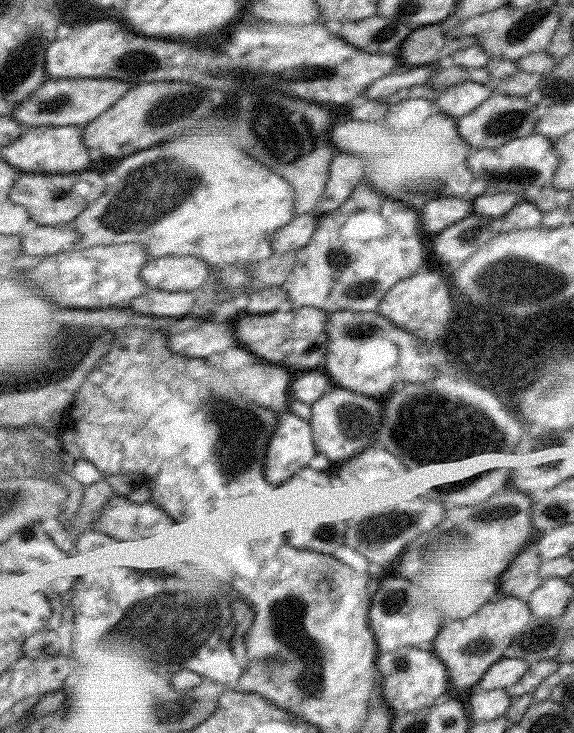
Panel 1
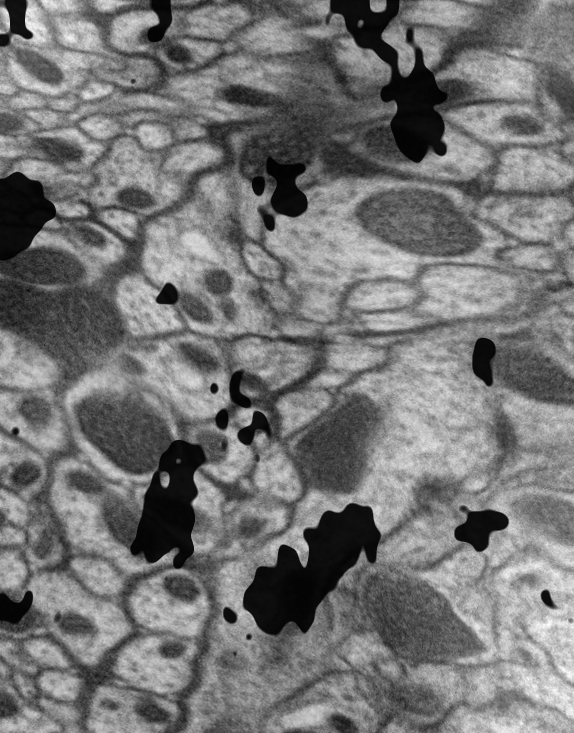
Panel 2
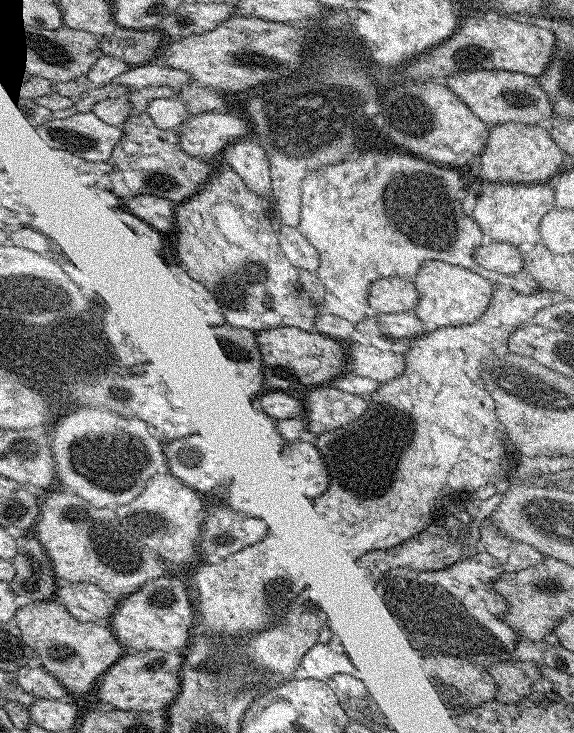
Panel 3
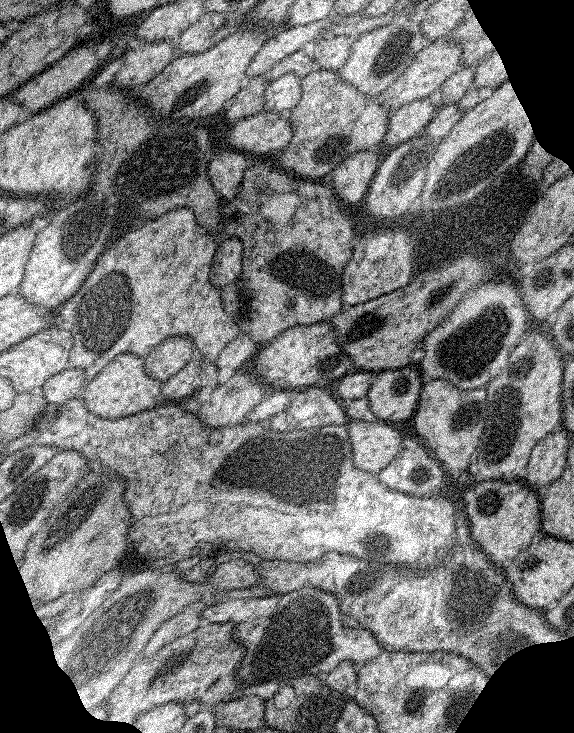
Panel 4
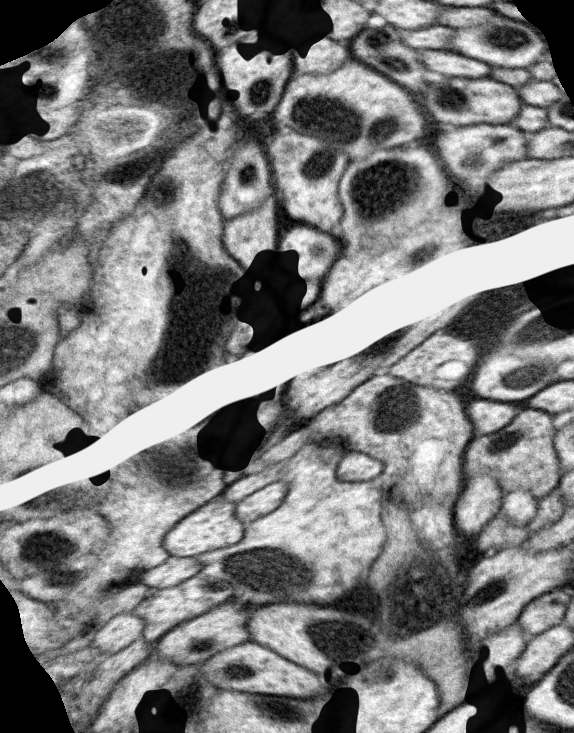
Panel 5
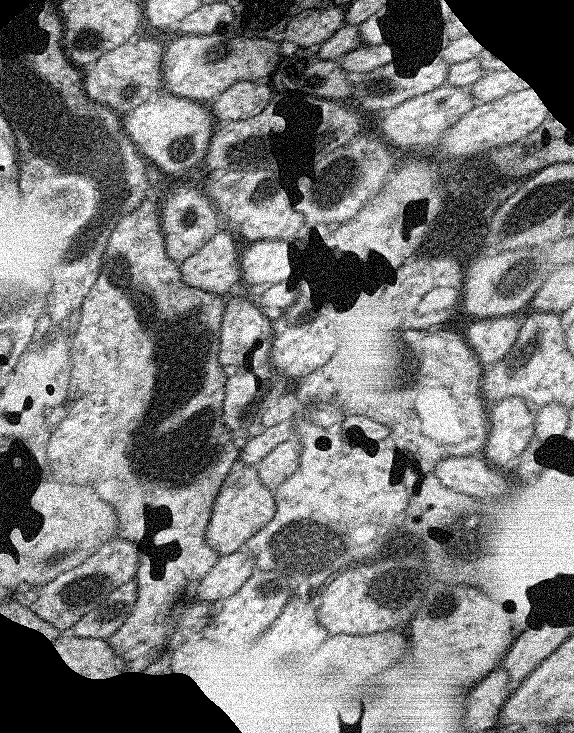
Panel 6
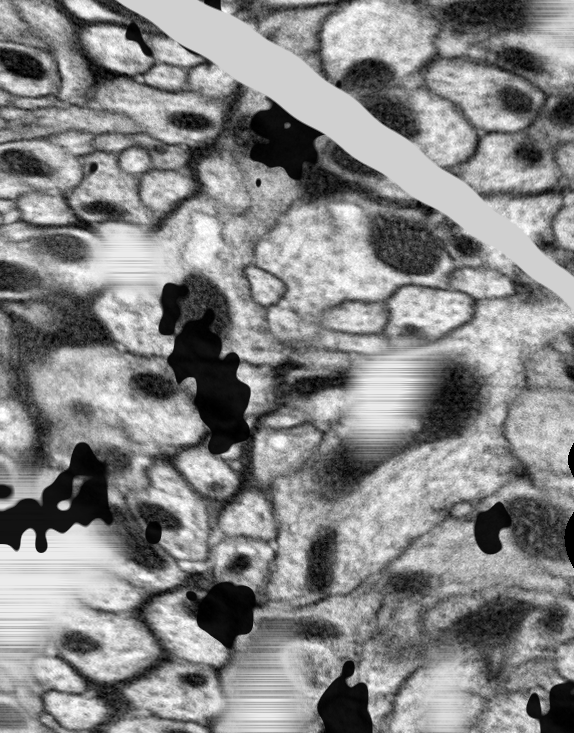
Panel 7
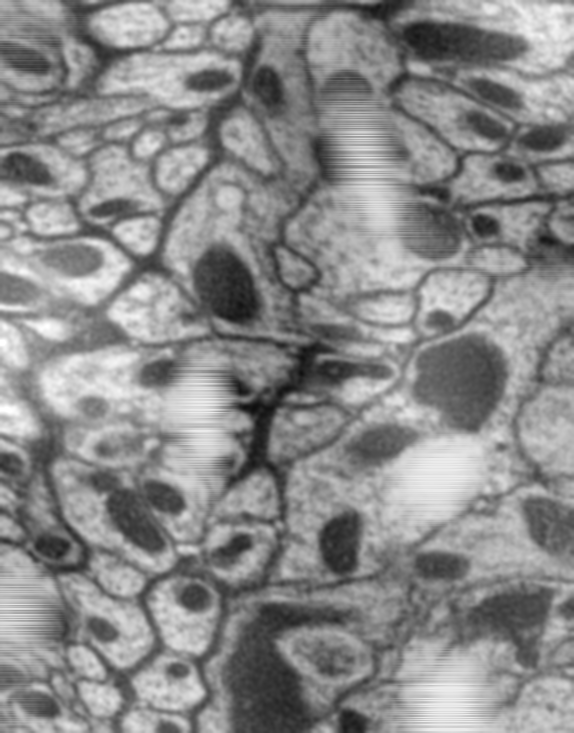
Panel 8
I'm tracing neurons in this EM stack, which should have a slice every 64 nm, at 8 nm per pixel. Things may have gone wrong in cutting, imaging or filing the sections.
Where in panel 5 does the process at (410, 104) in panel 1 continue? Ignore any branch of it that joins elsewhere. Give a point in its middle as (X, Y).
(518, 506)

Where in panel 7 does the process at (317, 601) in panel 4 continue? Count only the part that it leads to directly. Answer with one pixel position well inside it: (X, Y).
(385, 662)

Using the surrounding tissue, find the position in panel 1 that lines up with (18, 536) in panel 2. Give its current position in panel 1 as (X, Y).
(549, 565)

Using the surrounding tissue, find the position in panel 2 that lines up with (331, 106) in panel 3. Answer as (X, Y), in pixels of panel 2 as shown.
(301, 135)

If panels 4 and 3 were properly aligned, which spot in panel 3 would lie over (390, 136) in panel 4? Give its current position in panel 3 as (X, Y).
(113, 198)

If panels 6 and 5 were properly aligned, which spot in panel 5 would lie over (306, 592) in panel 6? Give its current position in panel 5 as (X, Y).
(245, 600)

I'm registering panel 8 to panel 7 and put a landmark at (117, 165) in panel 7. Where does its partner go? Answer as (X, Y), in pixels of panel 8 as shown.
(131, 152)

